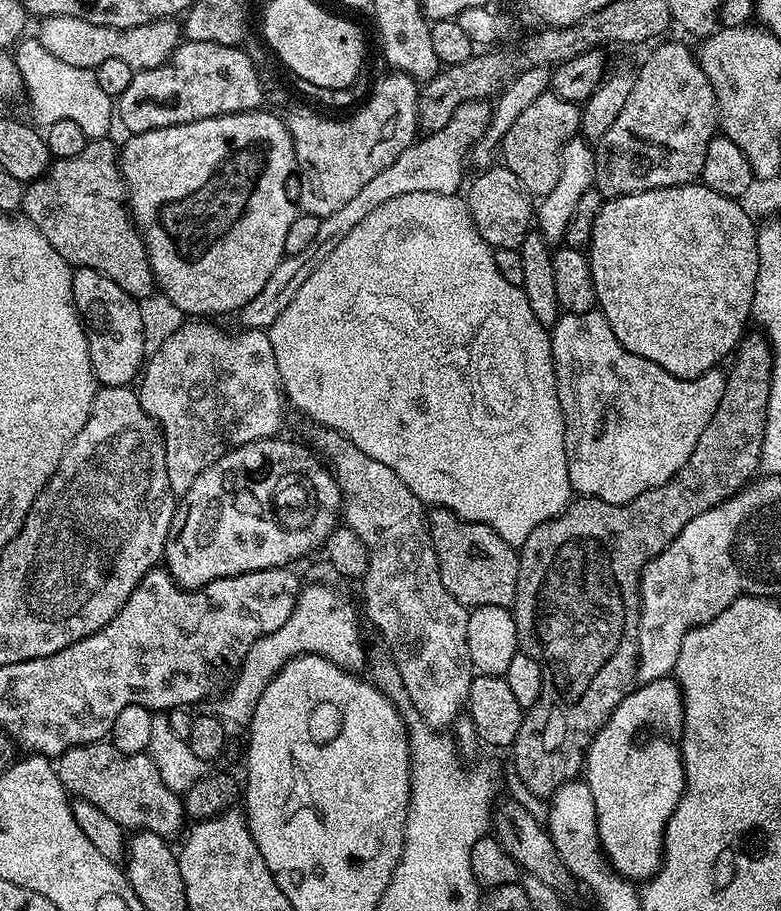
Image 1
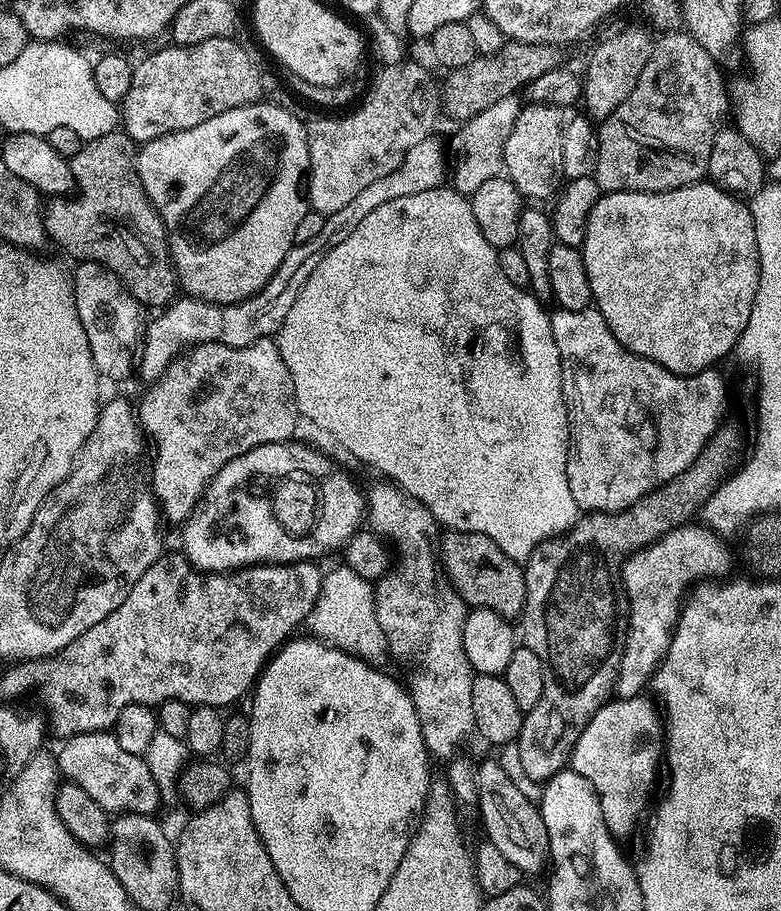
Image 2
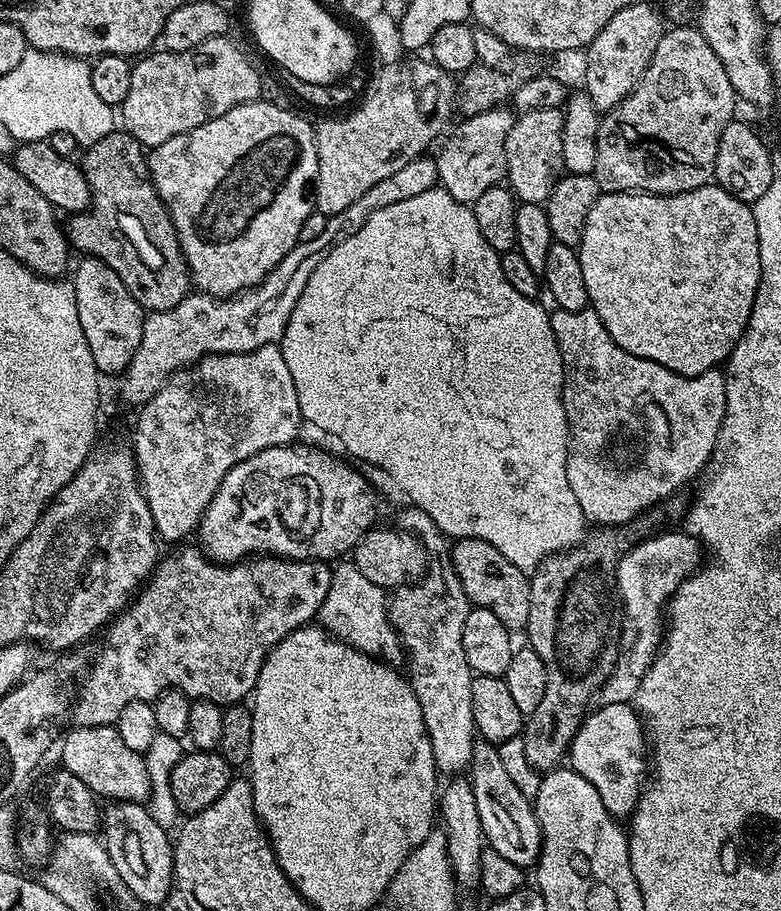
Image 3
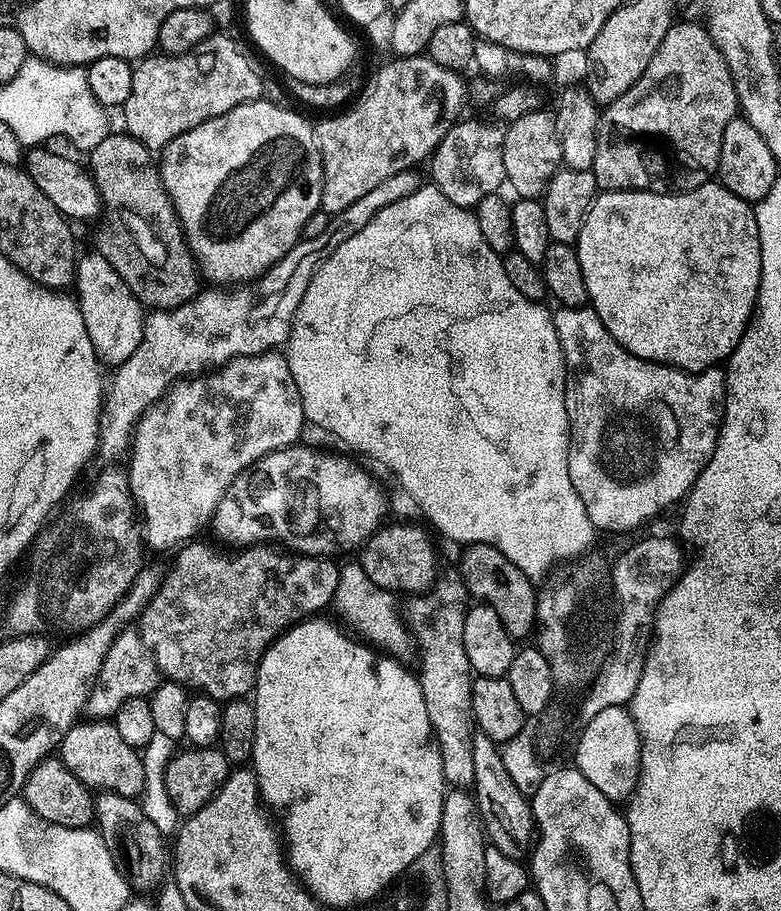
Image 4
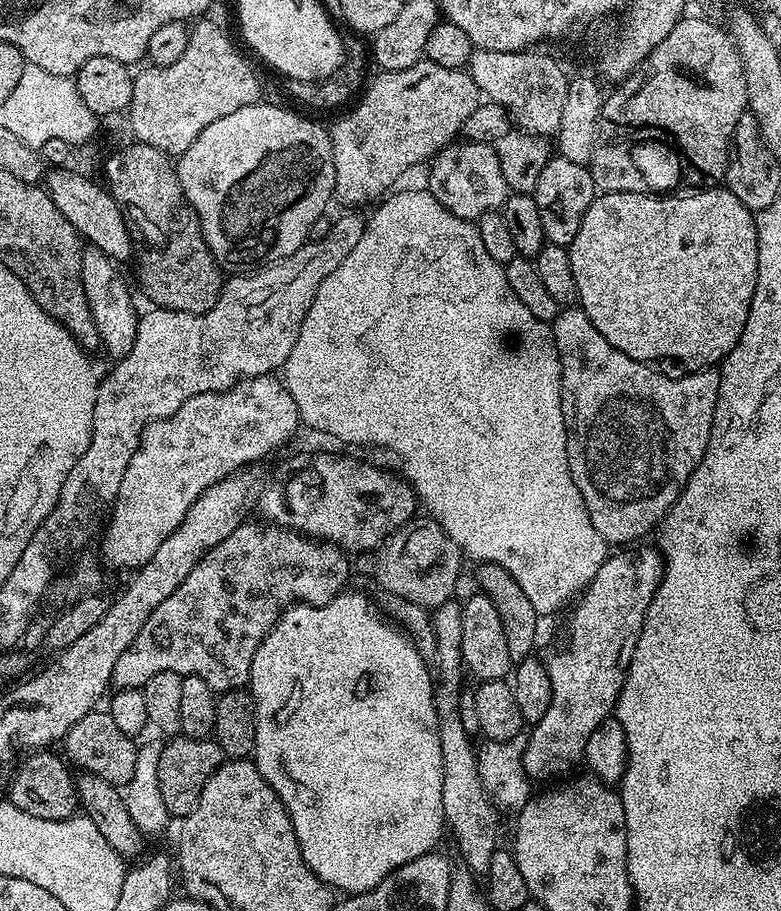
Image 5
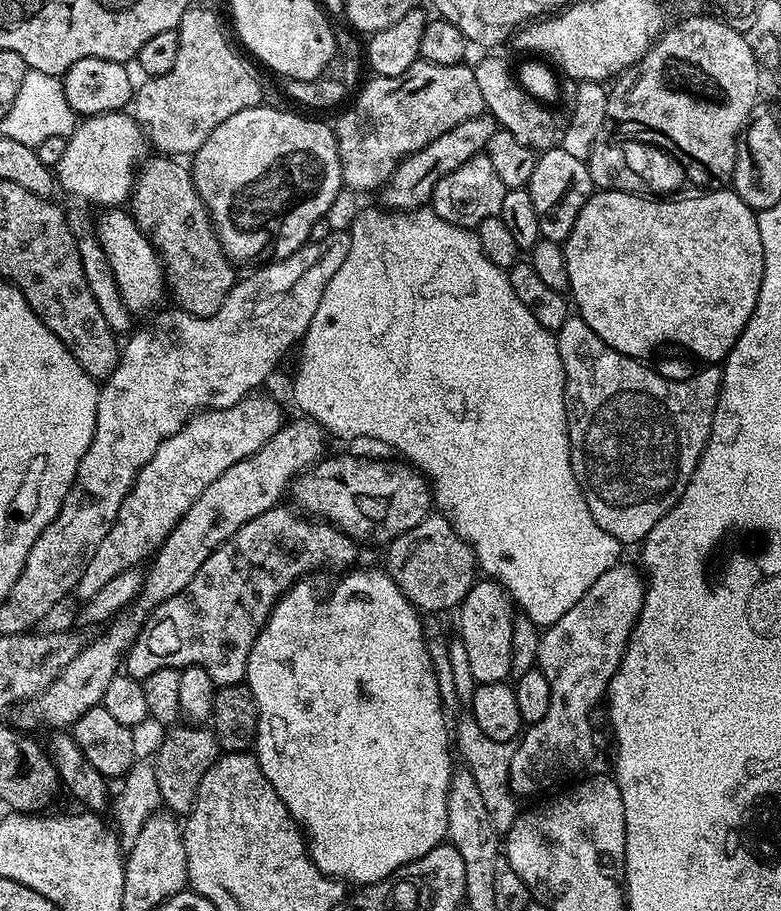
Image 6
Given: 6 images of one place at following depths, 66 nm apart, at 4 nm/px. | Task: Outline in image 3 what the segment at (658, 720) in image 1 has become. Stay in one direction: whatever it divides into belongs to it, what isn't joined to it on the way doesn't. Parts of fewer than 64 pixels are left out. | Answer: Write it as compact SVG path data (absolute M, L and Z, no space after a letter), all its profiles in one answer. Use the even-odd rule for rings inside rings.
M631 703L605 704L597 709L597 712L592 710L585 715L583 724L576 731L570 749L570 767L582 774L582 778L586 778L590 786L594 786L594 790L598 790L602 806L606 806L612 816L628 818L636 811L636 803L640 801L641 791L646 784L644 771L649 771L650 768L650 740L646 735L646 725L639 711Z

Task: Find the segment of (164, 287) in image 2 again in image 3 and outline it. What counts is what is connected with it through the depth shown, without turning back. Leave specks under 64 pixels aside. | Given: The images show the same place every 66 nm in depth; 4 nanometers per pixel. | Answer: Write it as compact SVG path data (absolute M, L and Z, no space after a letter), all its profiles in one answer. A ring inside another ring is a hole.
M115 130L88 146L83 154L82 169L92 191L92 202L85 211L75 213L69 219L72 221L66 224L69 245L75 251L77 248L84 252L80 254L85 257L96 256L106 262L106 266L110 266L110 270L114 270L114 274L126 282L126 290L130 290L130 294L134 294L137 302L148 312L165 312L178 306L178 302L190 295L188 263L180 249L176 223L172 221L172 215L148 179L145 149L129 132Z

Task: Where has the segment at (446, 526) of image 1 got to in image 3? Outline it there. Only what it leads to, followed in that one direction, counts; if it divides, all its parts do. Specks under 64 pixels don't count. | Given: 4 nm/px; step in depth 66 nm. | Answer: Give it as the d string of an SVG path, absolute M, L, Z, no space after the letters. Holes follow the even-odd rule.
M478 538L457 539L452 548L452 568L456 571L458 587L468 596L475 607L485 608L498 618L509 632L523 633L530 618L530 586L532 585L529 573L523 572L518 566L506 558L490 542L482 542Z

